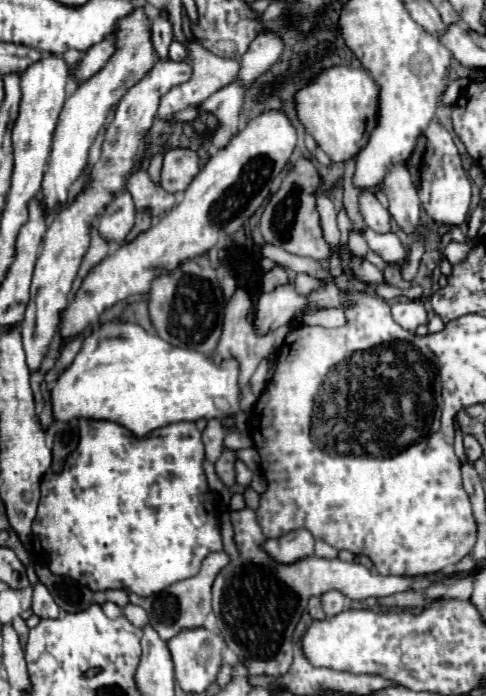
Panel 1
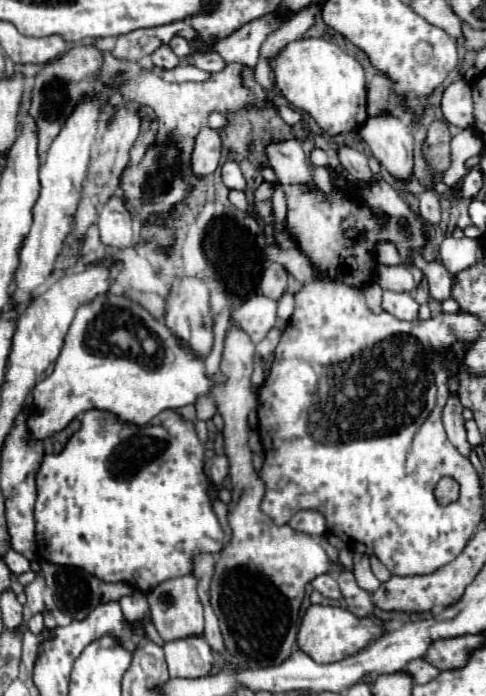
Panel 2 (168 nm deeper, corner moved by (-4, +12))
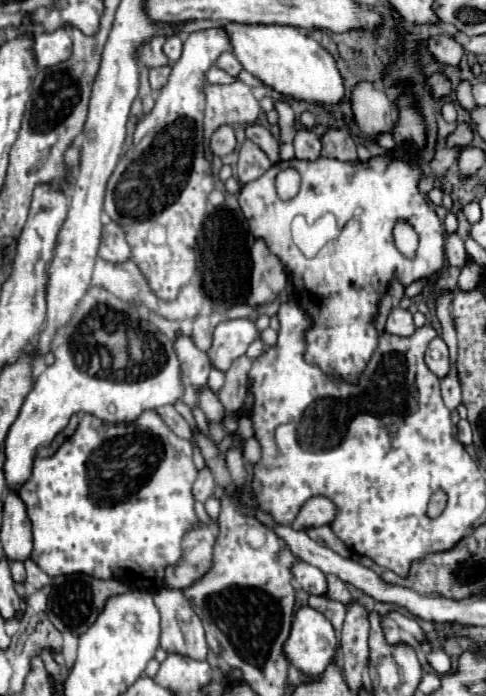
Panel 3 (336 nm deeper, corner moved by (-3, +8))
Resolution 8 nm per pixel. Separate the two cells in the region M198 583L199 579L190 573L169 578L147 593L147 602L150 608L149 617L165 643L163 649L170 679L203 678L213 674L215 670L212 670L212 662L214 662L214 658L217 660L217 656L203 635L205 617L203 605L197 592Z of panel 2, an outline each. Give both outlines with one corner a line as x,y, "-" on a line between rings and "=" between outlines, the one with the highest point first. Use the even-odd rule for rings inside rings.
190,573
169,578
147,593
147,602
150,608
149,617
164,643
186,636
203,635
205,617
203,605
197,592
198,583
199,579
=
192,635
170,640
163,645
170,679
203,678
213,674
212,662
216,654
204,635

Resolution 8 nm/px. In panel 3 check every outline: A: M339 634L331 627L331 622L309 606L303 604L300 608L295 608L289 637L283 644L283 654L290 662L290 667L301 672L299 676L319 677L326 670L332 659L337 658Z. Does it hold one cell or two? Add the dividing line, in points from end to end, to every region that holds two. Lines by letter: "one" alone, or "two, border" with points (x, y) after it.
A: one

